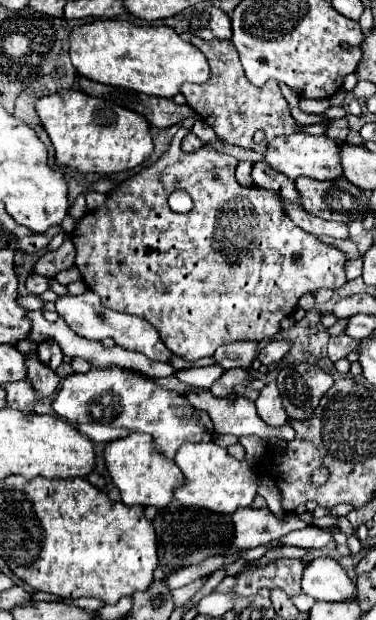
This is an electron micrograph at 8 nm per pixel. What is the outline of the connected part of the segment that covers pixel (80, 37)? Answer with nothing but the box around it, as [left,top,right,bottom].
[70,18,210,98]

